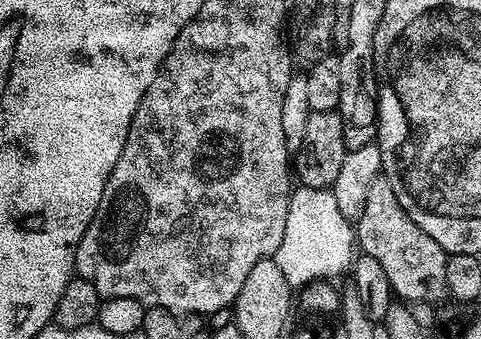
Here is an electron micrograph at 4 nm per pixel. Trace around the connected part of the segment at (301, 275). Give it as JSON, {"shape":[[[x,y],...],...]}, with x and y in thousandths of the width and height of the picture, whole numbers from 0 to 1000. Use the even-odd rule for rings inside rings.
{"shape":[[[617,549],[599,578],[595,687],[586,687],[586,723],[578,723],[570,761],[578,794],[586,794],[586,817],[595,817],[595,829],[611,853],[659,829],[696,826],[696,811],[707,811],[713,799],[717,808],[730,791],[736,773],[736,658],[719,643],[711,617],[703,617],[703,593],[688,558]]]}

